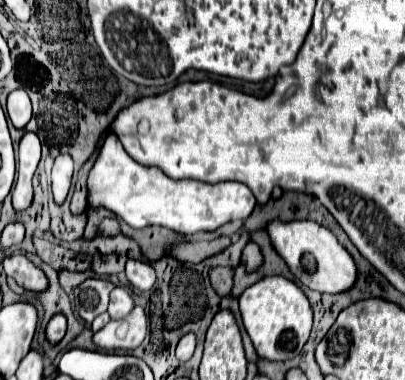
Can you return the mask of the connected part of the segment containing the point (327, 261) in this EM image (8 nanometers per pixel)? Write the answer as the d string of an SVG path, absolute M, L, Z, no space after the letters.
M271 221L267 225L267 233L277 249L277 253L285 259L287 267L291 273L309 289L319 291L319 293L345 293L349 291L355 281L357 281L357 267L351 255L345 251L345 247L339 245L337 237L317 225L315 221L291 221L291 223L281 223L281 221Z

